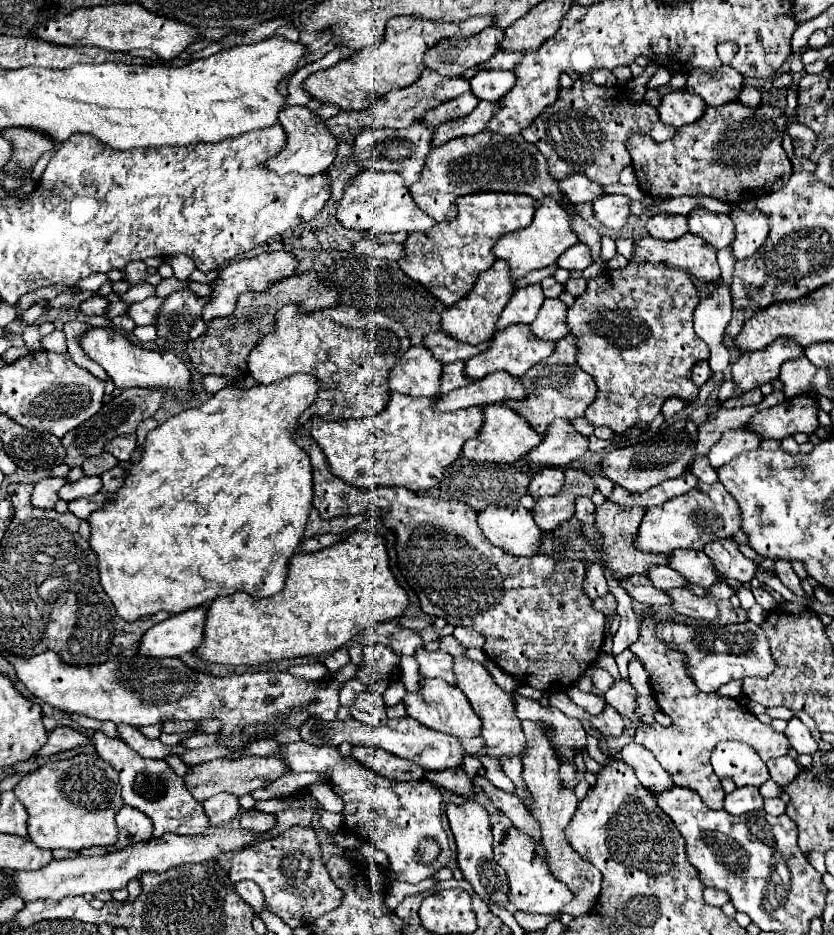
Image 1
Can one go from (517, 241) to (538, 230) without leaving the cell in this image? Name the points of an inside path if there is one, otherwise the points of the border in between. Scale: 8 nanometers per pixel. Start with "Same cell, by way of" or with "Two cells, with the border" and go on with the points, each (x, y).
Same cell, by way of (528, 234)

